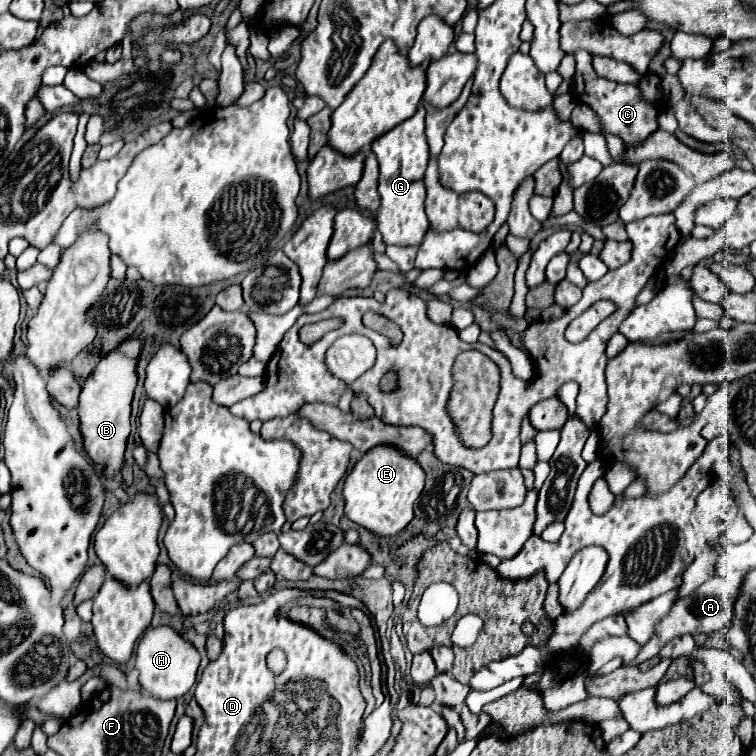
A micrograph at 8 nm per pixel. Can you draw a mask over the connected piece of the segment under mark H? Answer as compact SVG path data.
M155 627L155 629L147 629L137 645L135 669L139 671L139 685L143 687L143 691L163 701L179 699L193 687L197 679L199 653L189 641L185 641L171 627Z

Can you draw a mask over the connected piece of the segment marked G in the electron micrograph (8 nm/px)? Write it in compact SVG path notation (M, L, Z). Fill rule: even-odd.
M421 105L413 117L405 119L391 131L383 133L371 143L371 151L379 163L379 209L375 213L377 231L383 235L387 245L419 245L429 227L429 219L425 215L425 165L429 161L429 145L425 139L425 107Z

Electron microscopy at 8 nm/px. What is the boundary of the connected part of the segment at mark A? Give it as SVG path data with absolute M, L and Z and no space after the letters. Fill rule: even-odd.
M731 573L729 579L709 579L701 587L693 591L693 595L679 599L671 611L655 625L655 631L650 640L641 647L637 657L627 663L625 667L639 667L643 661L649 660L658 655L661 647L667 644L667 641L679 637L679 635L693 635L695 631L719 631L727 627L733 621L733 601L737 601L737 591L741 591L741 583L745 579L745 573Z

